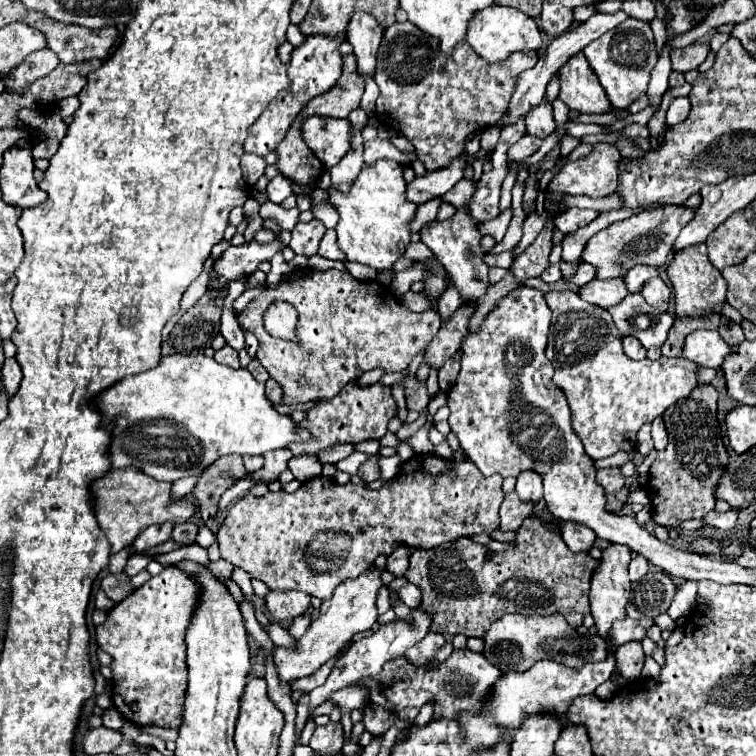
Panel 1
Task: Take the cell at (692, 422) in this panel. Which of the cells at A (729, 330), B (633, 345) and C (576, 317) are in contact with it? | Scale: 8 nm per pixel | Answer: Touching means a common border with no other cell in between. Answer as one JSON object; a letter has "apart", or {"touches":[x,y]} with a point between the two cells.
{"A":"apart","B":"apart","C":{"touches":[679,399]}}

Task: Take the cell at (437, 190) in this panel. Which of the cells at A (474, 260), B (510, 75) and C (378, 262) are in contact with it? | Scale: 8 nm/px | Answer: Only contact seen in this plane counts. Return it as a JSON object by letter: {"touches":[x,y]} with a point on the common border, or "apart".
{"A":{"touches":[452,187]},"B":{"touches":[447,164]},"C":{"touches":[407,197]}}

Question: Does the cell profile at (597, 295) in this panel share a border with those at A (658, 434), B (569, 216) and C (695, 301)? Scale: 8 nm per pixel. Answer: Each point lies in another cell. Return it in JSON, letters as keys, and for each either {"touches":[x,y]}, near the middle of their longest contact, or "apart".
{"A":"apart","B":"apart","C":"apart"}

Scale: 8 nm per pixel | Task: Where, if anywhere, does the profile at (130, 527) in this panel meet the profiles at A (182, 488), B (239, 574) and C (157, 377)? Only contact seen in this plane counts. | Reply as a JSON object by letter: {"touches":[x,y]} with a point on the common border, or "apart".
{"A":{"touches":[178,498]},"B":"apart","C":{"touches":[143,473]}}

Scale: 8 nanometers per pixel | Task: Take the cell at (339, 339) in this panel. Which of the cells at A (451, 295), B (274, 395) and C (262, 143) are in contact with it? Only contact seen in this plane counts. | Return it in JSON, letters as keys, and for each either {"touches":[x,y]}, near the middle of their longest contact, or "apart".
{"A":{"touches":[438,314]},"B":{"touches":[281,388]},"C":"apart"}

